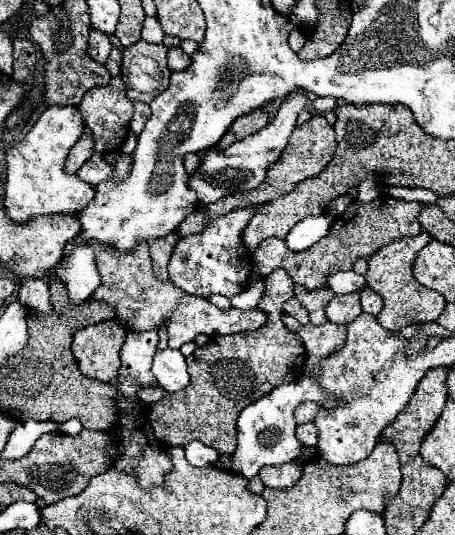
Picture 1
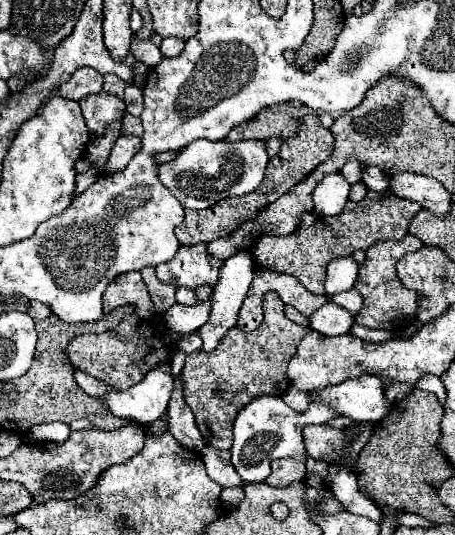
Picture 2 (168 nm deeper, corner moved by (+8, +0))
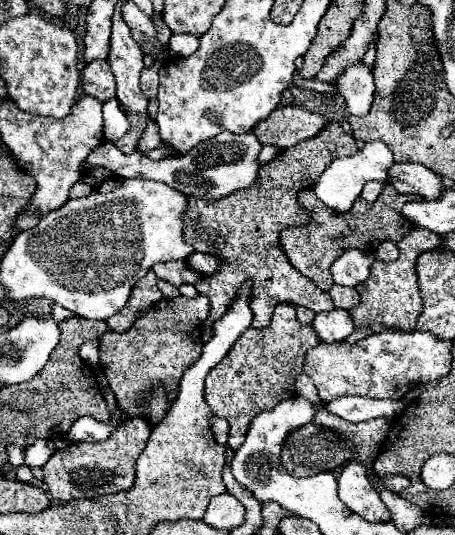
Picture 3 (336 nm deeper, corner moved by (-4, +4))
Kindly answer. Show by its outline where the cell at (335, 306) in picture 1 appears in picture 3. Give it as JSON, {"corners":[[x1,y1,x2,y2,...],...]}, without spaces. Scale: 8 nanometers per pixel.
{"corners":[[334,309,330,313,318,313,316,319,312,321,312,327,316,331,316,337,322,343,344,341,354,331,352,319,348,317,348,311,344,309]]}

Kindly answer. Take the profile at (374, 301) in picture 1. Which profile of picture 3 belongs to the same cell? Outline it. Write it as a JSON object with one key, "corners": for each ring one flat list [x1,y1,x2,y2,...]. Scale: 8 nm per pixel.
{"corners":[[334,285,330,291,328,291,334,307,338,309,352,309,358,305,358,293,354,287,340,287,340,285]]}

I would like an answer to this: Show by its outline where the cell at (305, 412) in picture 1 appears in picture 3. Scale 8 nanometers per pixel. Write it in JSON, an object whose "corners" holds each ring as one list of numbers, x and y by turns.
{"corners":[[300,373,300,375,296,375,296,383,294,383,294,387,296,387,296,393,298,393,300,397,308,399,310,403,320,403,318,391,316,391,316,387,314,387,312,379,310,379,306,373]]}

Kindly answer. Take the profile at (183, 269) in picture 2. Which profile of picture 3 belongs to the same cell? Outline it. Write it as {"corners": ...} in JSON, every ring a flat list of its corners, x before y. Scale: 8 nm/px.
{"corners":[[166,261,166,263,156,263,152,267,158,279,172,283,174,287,180,287,182,283,194,283,196,279,204,277,200,273,190,273,186,261]]}

